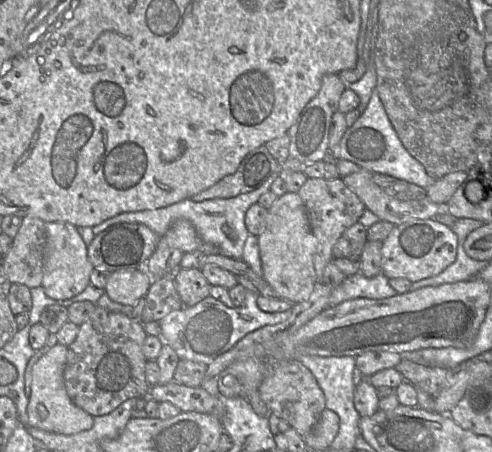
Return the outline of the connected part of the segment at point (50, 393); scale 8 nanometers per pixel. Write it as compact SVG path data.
M56 344L48 347L31 369L29 402L26 409L27 427L73 435L89 430L93 426L93 416L76 406L67 394L64 384L64 369L67 361L68 346Z

